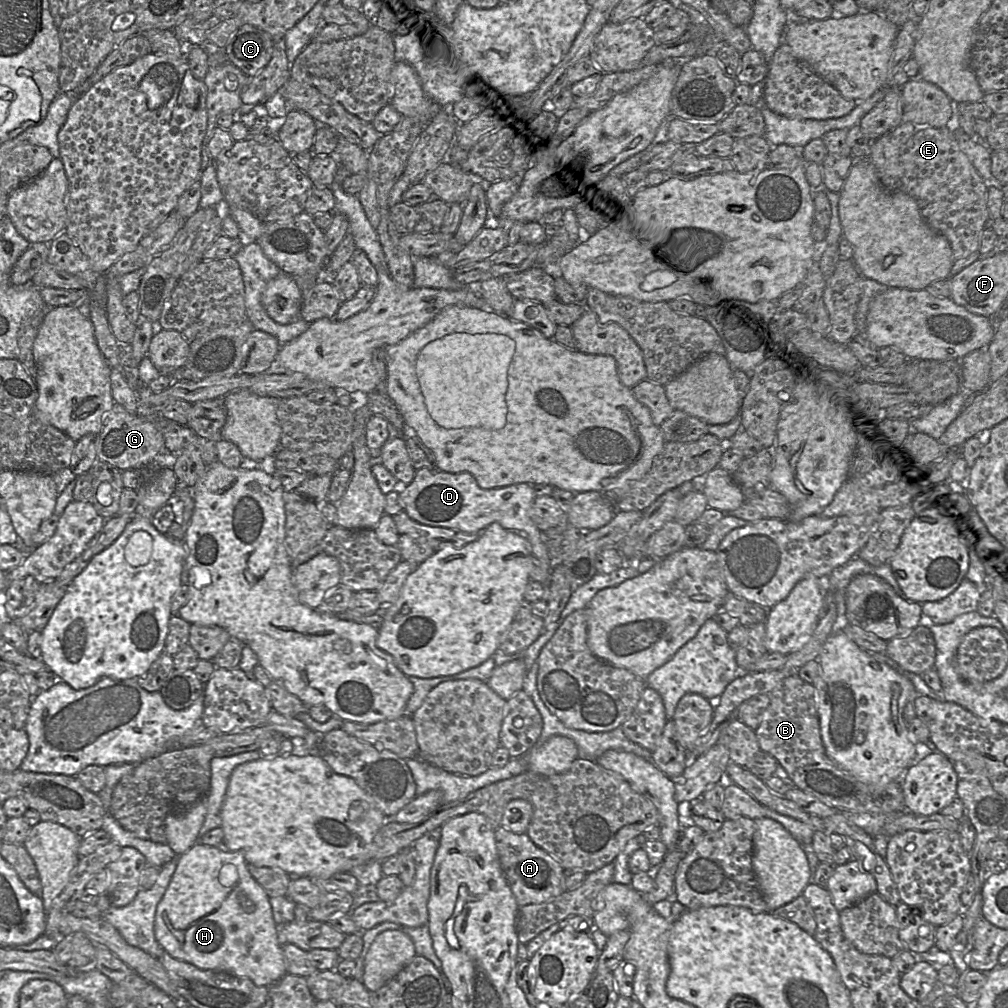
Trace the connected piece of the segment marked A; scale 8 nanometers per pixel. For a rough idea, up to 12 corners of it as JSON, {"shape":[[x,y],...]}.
{"shape":[[499,827],[500,865],[519,907],[566,891],[564,868],[527,834]]}

